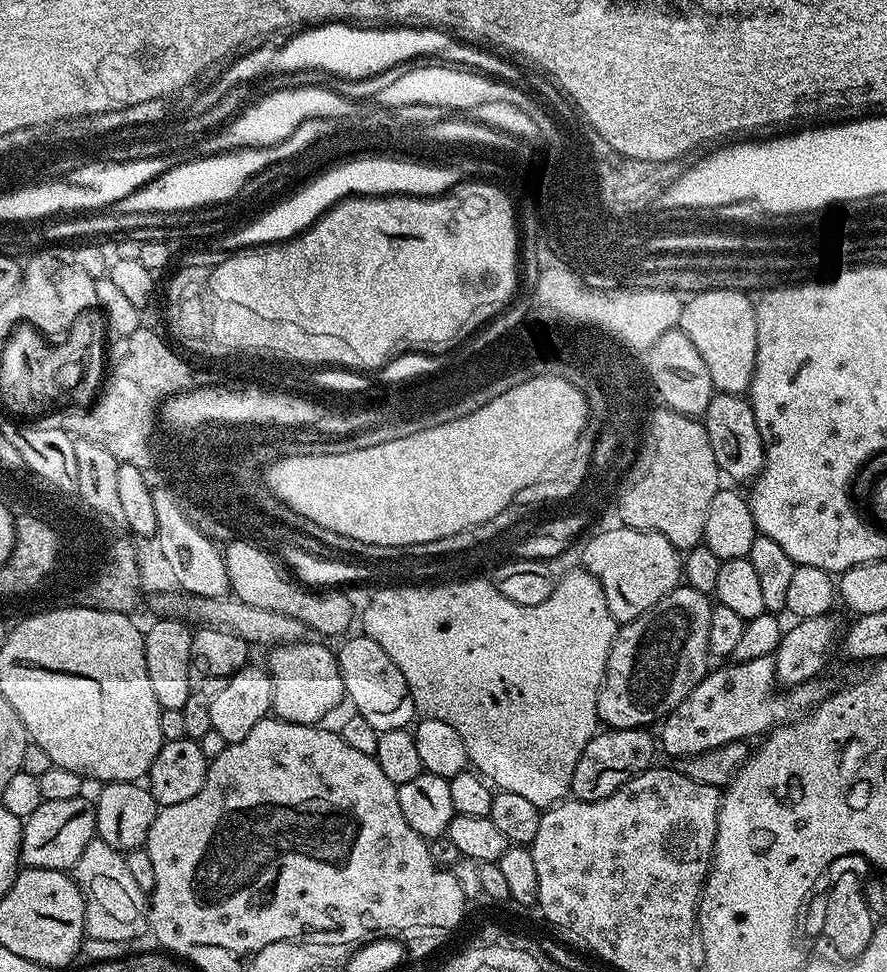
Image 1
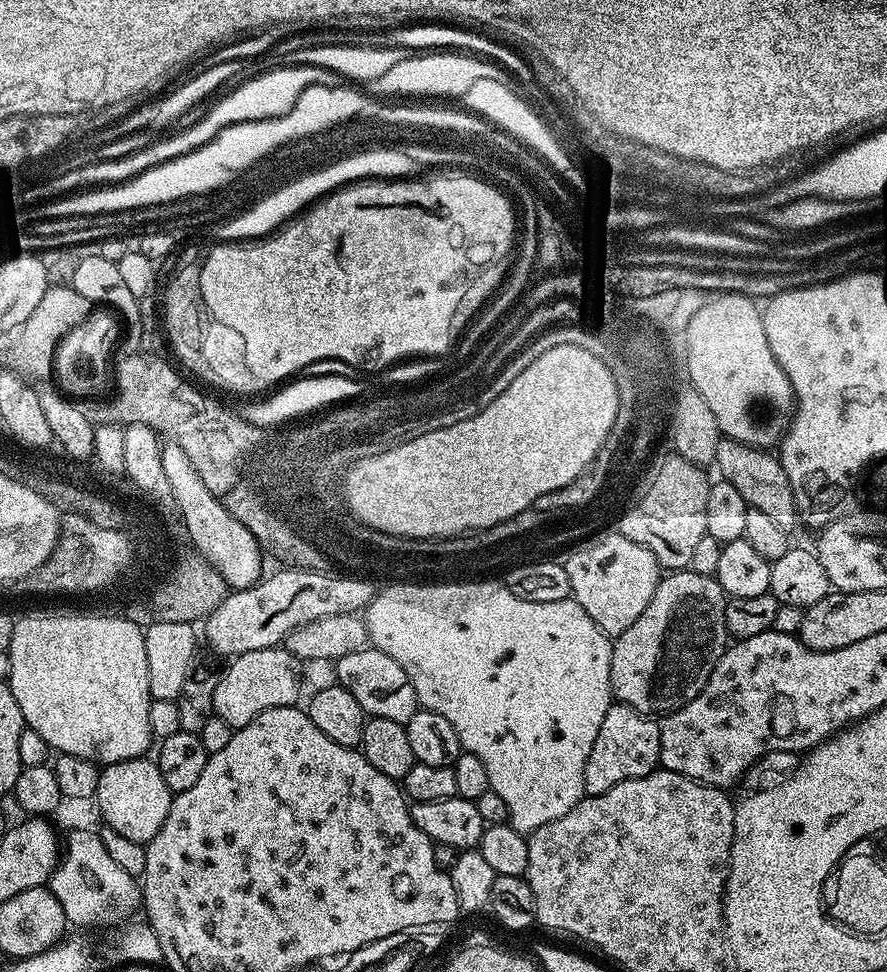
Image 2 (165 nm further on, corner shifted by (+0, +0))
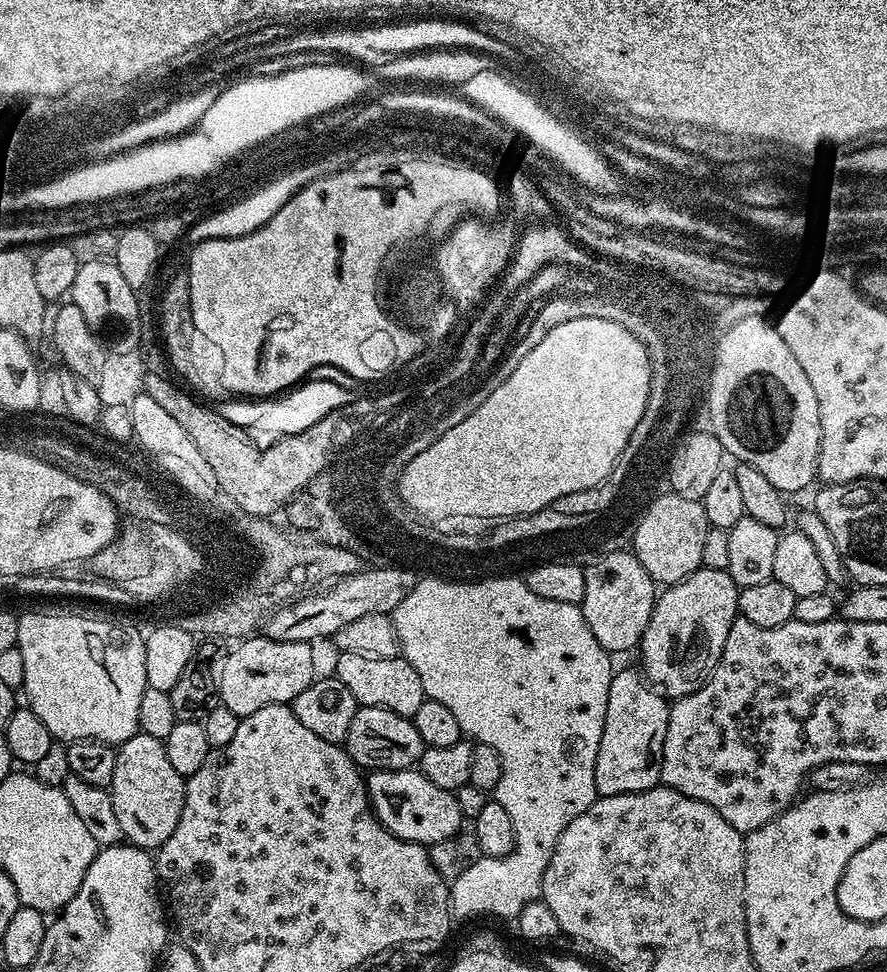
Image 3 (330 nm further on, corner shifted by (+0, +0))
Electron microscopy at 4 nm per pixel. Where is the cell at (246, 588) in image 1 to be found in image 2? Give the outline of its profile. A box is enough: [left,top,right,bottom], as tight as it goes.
[162,442,262,589]

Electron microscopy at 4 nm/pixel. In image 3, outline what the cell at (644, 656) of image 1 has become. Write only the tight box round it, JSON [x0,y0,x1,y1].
[638,566,740,698]

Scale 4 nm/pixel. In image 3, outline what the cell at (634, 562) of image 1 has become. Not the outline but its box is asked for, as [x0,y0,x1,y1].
[582,550,658,654]

